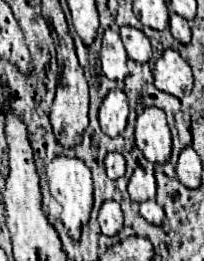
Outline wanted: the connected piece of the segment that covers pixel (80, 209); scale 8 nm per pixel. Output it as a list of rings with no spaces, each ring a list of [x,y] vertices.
[[[55,157],[47,165],[47,179],[49,179],[49,191],[63,207],[59,219],[67,229],[67,235],[73,239],[73,243],[79,241],[83,225],[87,225],[91,207],[93,207],[93,179],[89,167],[81,163],[81,159],[69,159],[69,157]]]

